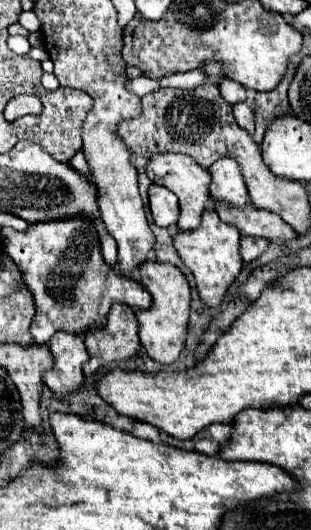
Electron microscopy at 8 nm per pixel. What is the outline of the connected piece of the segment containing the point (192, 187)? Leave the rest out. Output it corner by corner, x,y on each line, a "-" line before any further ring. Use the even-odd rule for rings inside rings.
156,153
156,157
150,157
148,165
146,165
146,173
150,177
152,183
162,185
166,189
170,189
176,197
178,197
178,205
180,205
180,219
178,219
178,229
196,229
196,225
200,225
200,215
206,207
206,201
210,199
210,173
200,167
196,161
192,161
192,157
188,155
174,155
174,153

